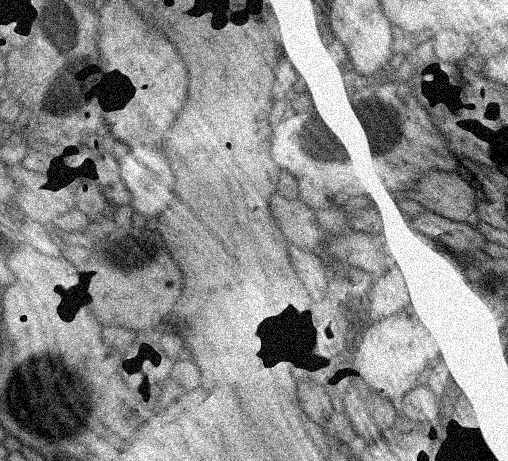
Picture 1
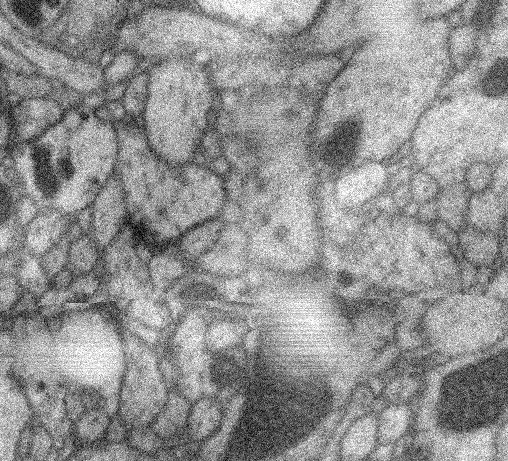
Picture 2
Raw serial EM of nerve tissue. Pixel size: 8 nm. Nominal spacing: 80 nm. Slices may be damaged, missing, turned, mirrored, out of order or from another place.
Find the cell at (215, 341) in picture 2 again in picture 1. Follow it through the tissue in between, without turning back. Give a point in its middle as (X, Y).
(309, 269)

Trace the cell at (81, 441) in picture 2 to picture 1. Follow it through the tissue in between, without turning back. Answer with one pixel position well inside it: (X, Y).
(418, 404)

